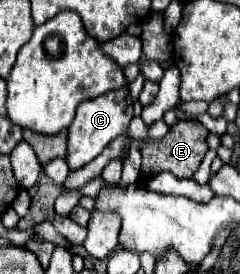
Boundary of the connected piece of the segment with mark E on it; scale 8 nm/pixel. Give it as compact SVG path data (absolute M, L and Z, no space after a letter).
M176 121L172 129L162 137L162 141L150 141L150 145L142 145L142 173L140 183L146 183L148 177L158 175L160 171L170 171L178 179L192 179L194 171L200 167L206 151L208 151L208 129L196 121Z

